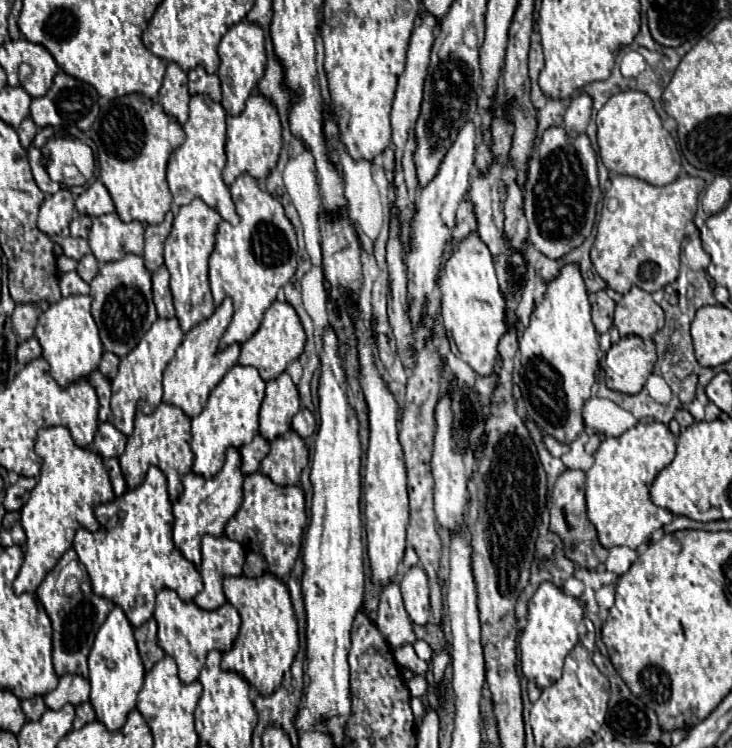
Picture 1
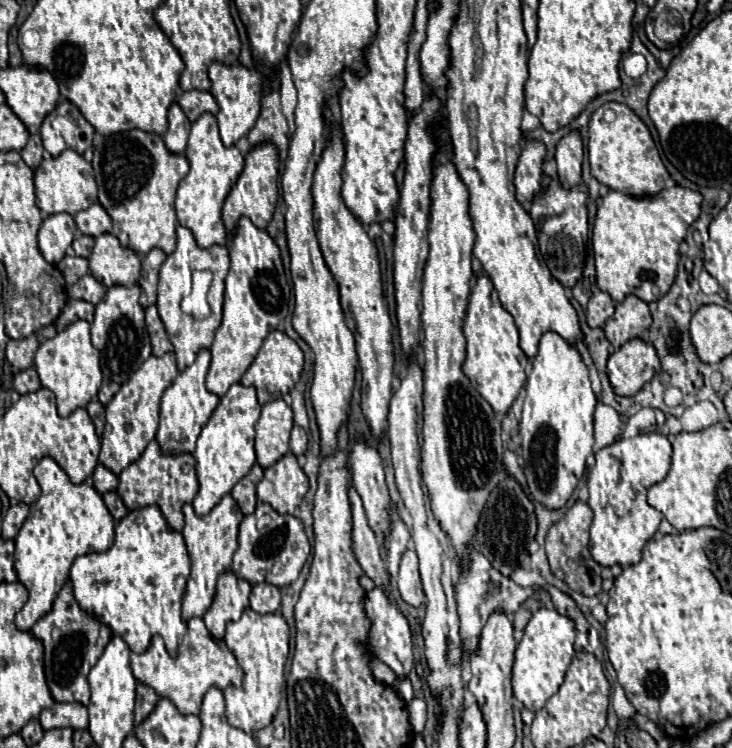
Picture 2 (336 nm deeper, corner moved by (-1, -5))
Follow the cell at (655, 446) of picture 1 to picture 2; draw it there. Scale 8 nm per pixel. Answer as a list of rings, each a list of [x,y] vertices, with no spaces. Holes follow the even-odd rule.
[[[660,432],[620,438],[596,452],[596,464],[588,474],[588,506],[594,512],[588,548],[600,566],[630,566],[640,562],[642,546],[658,532],[662,520],[662,514],[646,502],[646,492],[652,484],[664,480],[670,470],[670,456],[672,446]]]

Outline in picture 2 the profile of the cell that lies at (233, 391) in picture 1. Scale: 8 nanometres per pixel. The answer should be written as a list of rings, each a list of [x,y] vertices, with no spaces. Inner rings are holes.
[[[234,384],[226,396],[220,398],[218,408],[214,410],[210,422],[198,436],[194,450],[196,458],[196,476],[200,482],[200,492],[194,498],[192,506],[198,516],[206,516],[232,488],[244,478],[256,464],[254,454],[254,424],[260,418],[260,404],[256,400],[256,390],[242,384]]]

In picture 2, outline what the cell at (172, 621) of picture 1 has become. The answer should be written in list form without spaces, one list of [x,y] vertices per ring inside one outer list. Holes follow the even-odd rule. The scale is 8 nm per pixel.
[[[202,618],[188,620],[188,632],[178,646],[176,658],[168,654],[164,640],[160,636],[154,636],[152,646],[144,654],[131,653],[130,664],[140,684],[152,688],[160,698],[168,698],[182,714],[198,714],[208,688],[216,686],[224,690],[230,684],[236,688],[240,688],[242,684],[242,672],[236,658],[232,656],[232,652],[228,652],[224,640],[216,640],[210,636]]]

